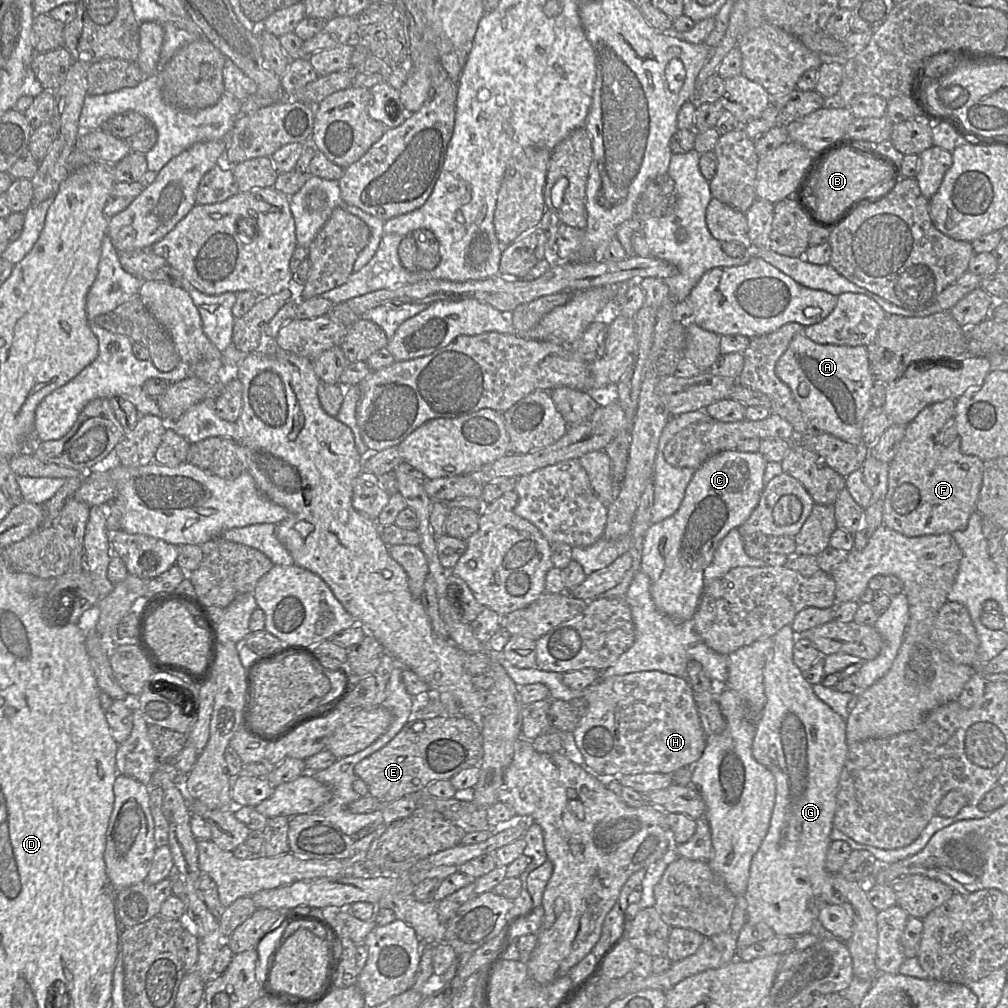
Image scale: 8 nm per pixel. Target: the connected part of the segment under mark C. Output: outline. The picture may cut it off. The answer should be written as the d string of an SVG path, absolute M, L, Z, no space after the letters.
M737 450L723 451L708 458L693 474L689 484L686 487L684 498L677 509L677 511L670 517L664 519L661 522L650 524L645 535L642 544L642 556L640 562L640 570L645 573L650 579L650 595L656 609L677 622L689 621L693 618L698 605L700 603L702 594L704 592L704 570L711 563L715 550L717 549L720 541L728 534L732 529L739 528L752 514L754 509L759 503L761 493L764 489L763 475L766 468L766 460L761 453L758 452L740 452Z

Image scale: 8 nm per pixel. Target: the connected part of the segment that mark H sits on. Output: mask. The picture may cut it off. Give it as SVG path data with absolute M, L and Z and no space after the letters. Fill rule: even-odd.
M643 671L612 676L586 695L588 713L572 732L584 763L601 777L622 777L643 773L672 774L696 763L703 754L706 736L701 725L693 691L687 679L660 671Z

